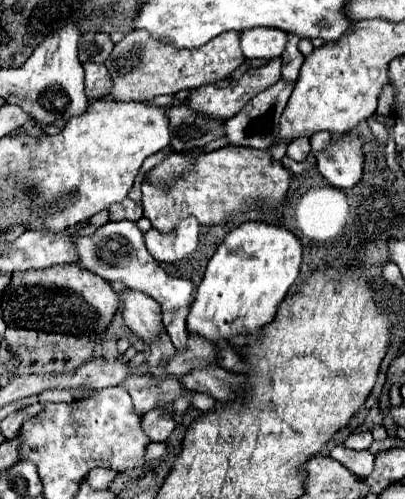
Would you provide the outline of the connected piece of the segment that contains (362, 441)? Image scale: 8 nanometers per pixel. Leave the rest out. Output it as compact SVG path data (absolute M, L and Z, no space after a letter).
M364 431L364 433L354 433L354 435L350 435L346 441L344 441L344 445L348 447L348 449L368 449L370 445L372 445L372 433L370 431Z

